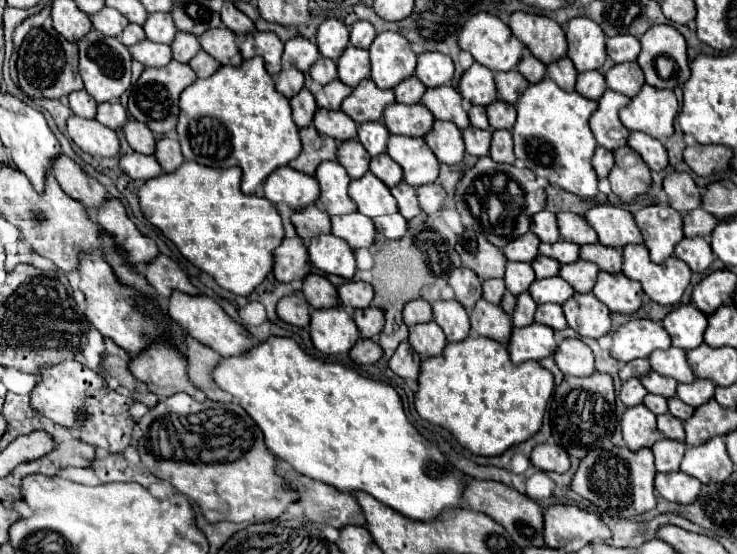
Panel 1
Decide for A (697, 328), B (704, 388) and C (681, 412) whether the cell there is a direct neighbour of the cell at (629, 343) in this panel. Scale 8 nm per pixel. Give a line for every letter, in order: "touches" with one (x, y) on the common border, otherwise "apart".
A: touches (666, 332)
B: apart
C: apart

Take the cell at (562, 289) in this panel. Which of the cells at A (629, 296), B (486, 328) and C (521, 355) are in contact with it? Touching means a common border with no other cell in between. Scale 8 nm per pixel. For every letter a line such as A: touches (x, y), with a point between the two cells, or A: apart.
A: apart
B: apart
C: apart

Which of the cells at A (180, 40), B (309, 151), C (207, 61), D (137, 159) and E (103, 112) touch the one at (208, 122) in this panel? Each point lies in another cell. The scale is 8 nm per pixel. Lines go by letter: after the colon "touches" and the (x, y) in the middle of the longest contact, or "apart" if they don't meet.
A: apart
B: touches (300, 148)
C: touches (185, 88)
D: apart
E: apart

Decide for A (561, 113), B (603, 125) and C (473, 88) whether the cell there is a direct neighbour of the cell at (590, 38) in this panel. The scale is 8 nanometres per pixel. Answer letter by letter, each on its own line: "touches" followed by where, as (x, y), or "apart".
A: apart
B: apart
C: apart

